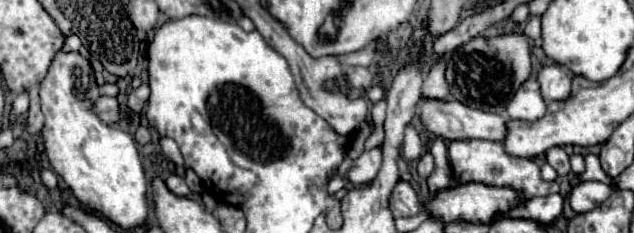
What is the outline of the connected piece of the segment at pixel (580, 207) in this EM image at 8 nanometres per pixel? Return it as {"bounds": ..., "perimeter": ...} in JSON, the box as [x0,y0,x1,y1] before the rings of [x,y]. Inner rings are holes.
{"bounds":[569,182,613,214],"perimeter":[[[581,182],[579,186],[575,186],[571,190],[569,204],[571,204],[573,212],[577,212],[577,214],[591,212],[597,204],[607,200],[611,190],[613,188],[609,184],[603,184],[603,182]]]}

